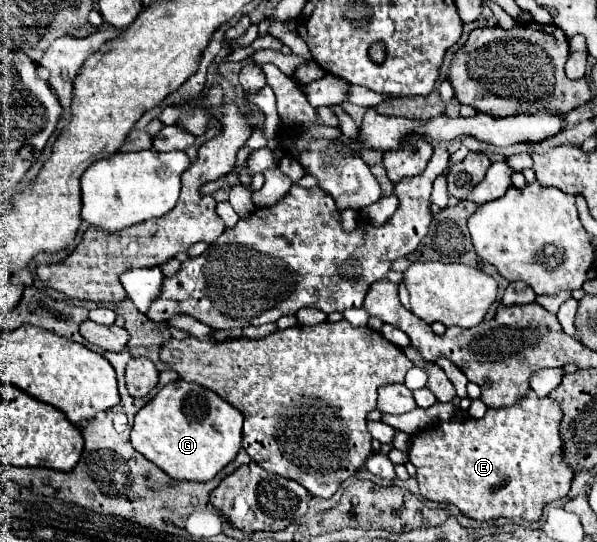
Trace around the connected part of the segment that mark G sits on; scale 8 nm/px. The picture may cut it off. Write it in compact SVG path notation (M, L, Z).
M176 380L138 410L130 444L170 478L206 482L230 464L242 448L242 414L208 388Z

